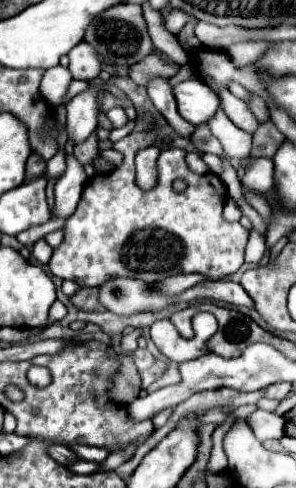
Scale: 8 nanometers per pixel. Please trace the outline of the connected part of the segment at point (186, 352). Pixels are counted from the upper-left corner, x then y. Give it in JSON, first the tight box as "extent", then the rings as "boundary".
{"extent":[149,313,218,363],"boundary":[[[208,313],[208,317],[197,314],[198,317],[202,317],[202,337],[200,335],[194,335],[192,339],[184,339],[176,329],[174,325],[170,323],[169,319],[162,319],[156,321],[154,325],[149,328],[150,339],[154,341],[154,345],[160,349],[160,353],[164,353],[172,363],[184,363],[184,361],[192,361],[192,359],[198,359],[202,355],[208,353],[206,349],[206,338],[204,331],[208,333],[210,337],[210,325],[212,325],[212,319],[214,321],[214,333],[218,330],[218,322],[216,318]]]}

